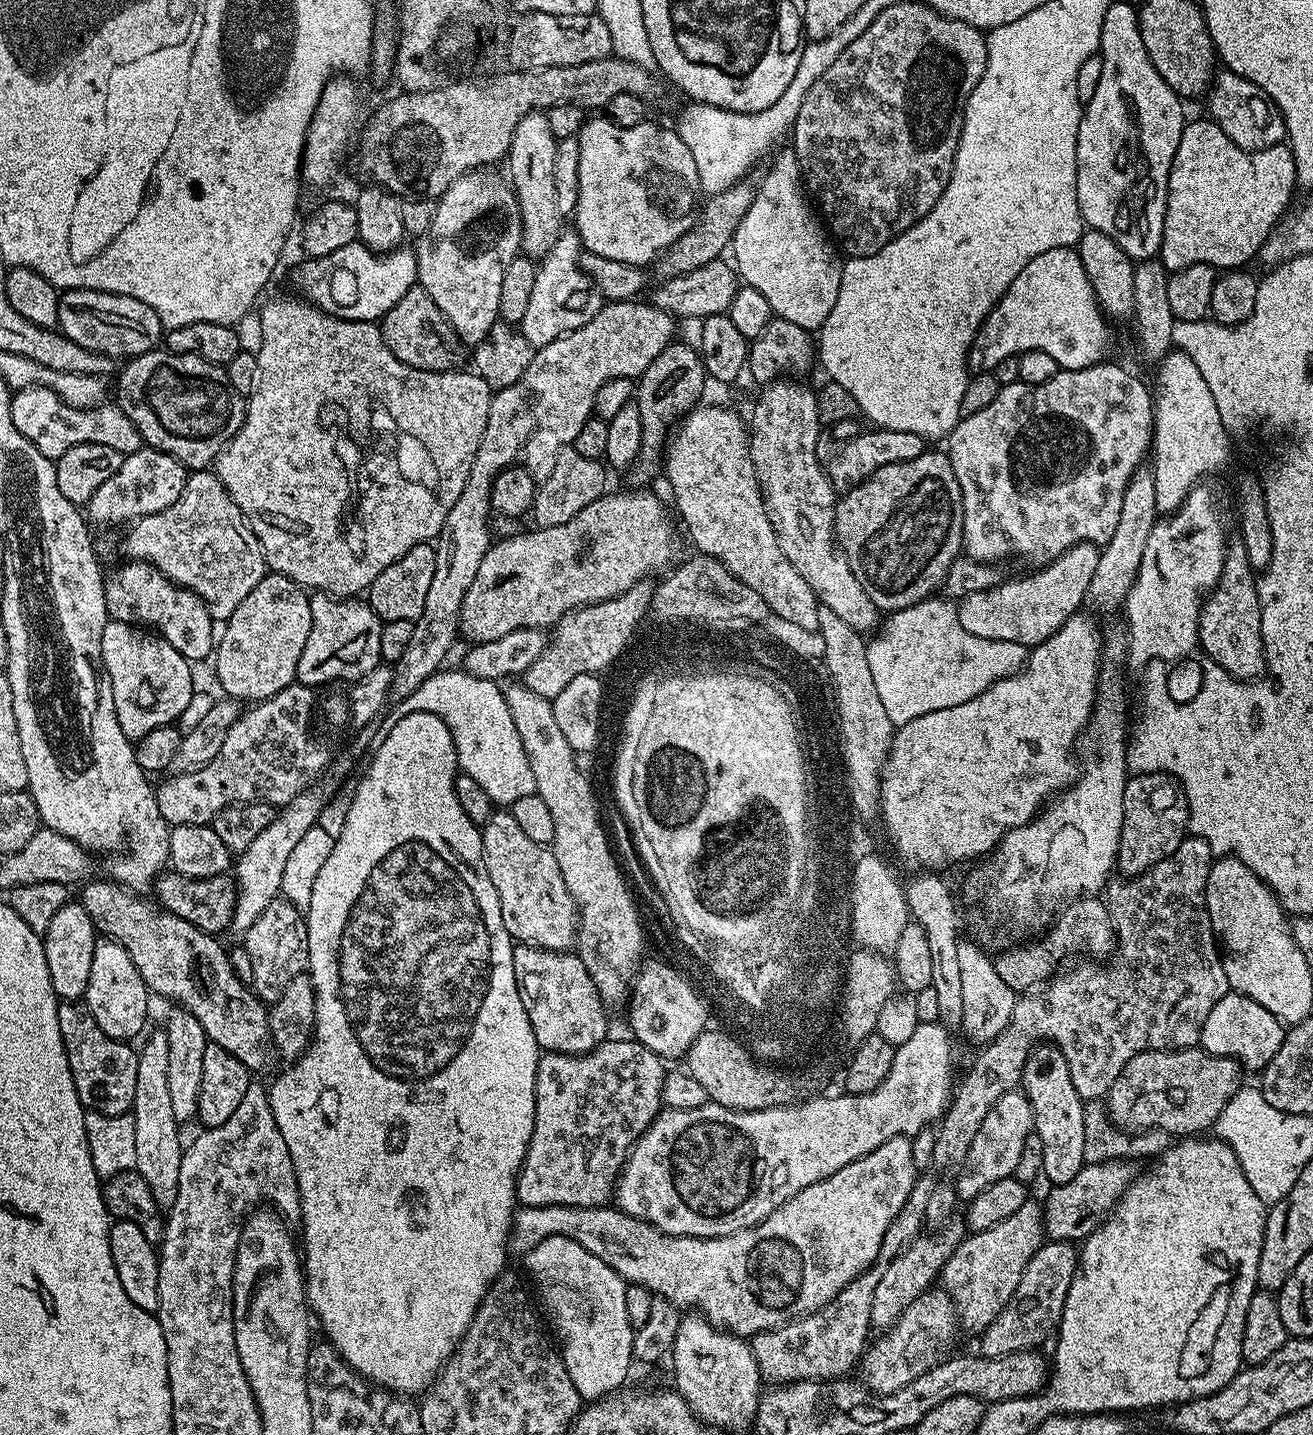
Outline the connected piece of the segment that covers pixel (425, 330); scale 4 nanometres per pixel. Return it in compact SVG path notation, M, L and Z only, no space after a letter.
M413 286L394 302L391 310L379 321L378 327L386 346L390 346L390 354L398 358L406 366L423 372L454 372L466 360L466 346L458 338L454 326L446 322L446 314L438 310L434 298L426 294L426 290Z

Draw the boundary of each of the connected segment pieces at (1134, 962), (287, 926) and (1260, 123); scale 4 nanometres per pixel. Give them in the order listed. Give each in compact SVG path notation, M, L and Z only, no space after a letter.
M1189 835L1170 858L1158 862L1140 876L1109 879L1106 903L1116 931L1114 955L1107 962L1077 963L1078 976L1072 982L1063 970L1057 971L1039 990L1017 999L1014 1014L1010 1014L1010 1022L1006 1022L1006 1030L977 1051L980 1053L976 1061L969 1066L964 1081L955 1085L954 1095L938 1121L934 1146L938 1168L956 1170L963 1165L965 1149L974 1142L974 1134L978 1134L986 1114L990 1114L990 1106L994 1106L1002 1094L1015 1092L1021 1087L1026 1058L1038 1044L1047 1042L1062 1050L1066 1066L1070 1066L1070 1082L1074 1082L1074 1090L1078 1090L1086 1102L1107 1097L1114 1086L1114 1078L1122 1074L1122 1066L1126 1066L1134 1054L1199 1045L1202 1026L1210 1010L1214 1010L1217 1002L1230 991L1222 952L1206 910L1206 878L1213 859L1210 846Z
M277 898L272 900L258 918L254 918L254 926L243 933L242 947L250 954L250 966L254 966L254 991L261 1000L275 1002L284 994L284 988L297 975L299 966L306 956L308 942L308 926L301 909L292 905L289 900Z
M1227 70L1215 73L1206 93L1208 99L1207 115L1223 130L1226 138L1247 152L1260 152L1263 148L1273 148L1275 144L1285 143L1284 119L1278 106L1265 96L1254 82Z

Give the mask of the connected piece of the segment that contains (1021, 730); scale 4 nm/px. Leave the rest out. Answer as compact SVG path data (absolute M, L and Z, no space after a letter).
M1077 610L1064 625L1046 642L1035 645L1027 653L1026 666L1012 676L994 682L978 698L970 698L970 702L962 702L962 706L946 706L946 710L934 710L930 714L922 714L922 718L914 718L910 722L899 725L893 731L892 744L887 752L883 772L880 775L879 819L884 819L884 828L888 831L888 840L896 851L896 856L912 870L943 870L951 864L962 860L972 860L975 856L984 858L999 844L1002 837L1010 830L1030 822L1057 794L1073 783L1078 772L1078 764L1074 759L1074 749L1080 733L1088 727L1092 719L1092 706L1096 703L1096 675L1100 673L1102 663L1102 635L1096 620L1087 616L1084 610Z

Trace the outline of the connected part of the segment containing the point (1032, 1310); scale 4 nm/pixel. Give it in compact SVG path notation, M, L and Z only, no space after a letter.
M1048 1240L1044 1243L1034 1258L1030 1258L1022 1274L1022 1282L1018 1282L1018 1290L1014 1290L1010 1302L979 1337L979 1355L1005 1356L1039 1349L1039 1344L1057 1331L1077 1263L1078 1248L1075 1243L1066 1240Z

